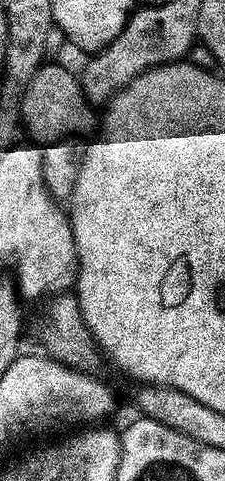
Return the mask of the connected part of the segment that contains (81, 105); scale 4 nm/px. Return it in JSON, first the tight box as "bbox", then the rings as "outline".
{"bbox":[19,61,93,145],"outline":[[[55,61],[37,68],[22,92],[19,104],[20,122],[25,122],[25,131],[34,139],[34,144],[48,145],[68,140],[73,137],[69,135],[79,134],[92,121],[93,115],[79,80],[76,74],[61,68]]]}

